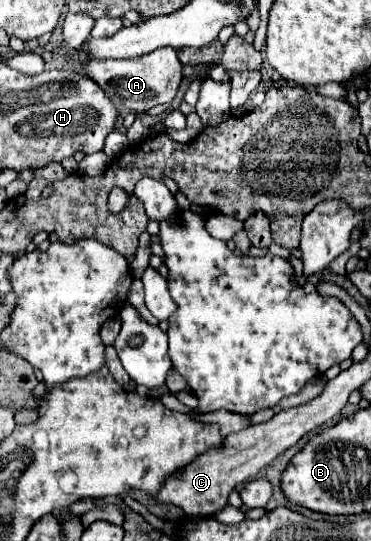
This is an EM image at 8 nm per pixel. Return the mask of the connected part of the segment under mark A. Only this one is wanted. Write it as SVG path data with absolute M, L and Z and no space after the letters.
M161 47L135 59L89 59L81 65L81 69L91 79L95 79L95 83L109 95L109 99L117 107L125 107L137 113L143 113L155 105L171 103L183 79L183 65L177 59L177 51L171 47Z

